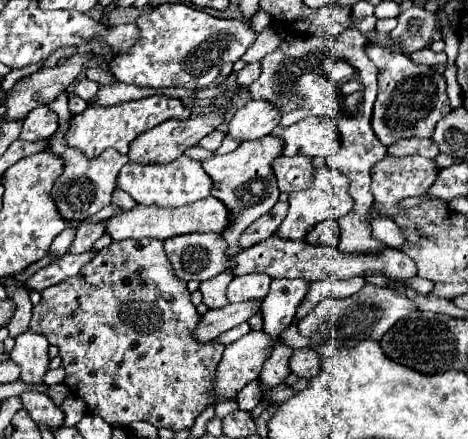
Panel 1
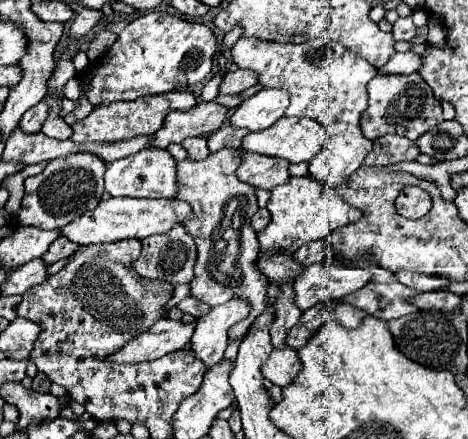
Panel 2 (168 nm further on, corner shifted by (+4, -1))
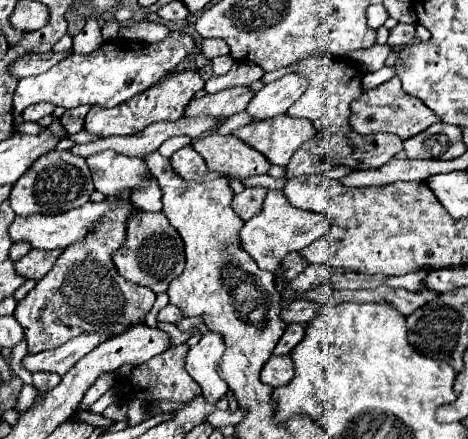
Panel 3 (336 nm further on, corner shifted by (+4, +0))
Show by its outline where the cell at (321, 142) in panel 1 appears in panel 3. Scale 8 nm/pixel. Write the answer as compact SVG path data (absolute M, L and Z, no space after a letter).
M289 114L273 116L271 120L259 120L249 126L237 128L233 134L247 146L261 152L271 164L285 166L295 150L315 134L315 126Z

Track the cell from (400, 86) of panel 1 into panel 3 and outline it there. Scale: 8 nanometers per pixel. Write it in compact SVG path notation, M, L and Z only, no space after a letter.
M391 78L383 82L381 86L363 92L363 96L351 104L351 116L349 124L359 134L377 134L377 132L391 132L395 136L401 136L401 140L407 140L423 130L427 130L431 124L439 122L439 118L415 96L403 92L401 80Z

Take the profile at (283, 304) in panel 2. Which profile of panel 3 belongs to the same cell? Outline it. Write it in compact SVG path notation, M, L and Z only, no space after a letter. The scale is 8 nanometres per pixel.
M269 190L261 214L253 216L251 220L247 220L243 224L243 228L239 232L239 242L241 242L241 248L249 252L249 256L255 260L259 268L277 274L279 262L289 252L297 252L303 246L309 246L311 242L323 238L327 228L329 228L327 216L299 210L299 208L289 204L289 200L283 196L281 190Z

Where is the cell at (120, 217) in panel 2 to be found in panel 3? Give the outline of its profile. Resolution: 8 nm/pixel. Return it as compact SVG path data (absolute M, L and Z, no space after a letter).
M103 200L103 202L87 202L83 204L83 208L75 208L71 212L63 212L59 216L15 216L9 236L11 242L29 242L31 248L39 248L39 250L53 250L53 248L67 248L73 242L79 242L87 236L89 228L93 226L93 222L97 222L107 210L113 210L117 202L113 200Z

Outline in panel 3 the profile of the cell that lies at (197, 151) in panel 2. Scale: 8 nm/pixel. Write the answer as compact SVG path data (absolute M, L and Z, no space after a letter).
M185 146L181 150L177 150L171 156L171 170L181 176L183 180L195 180L195 182L205 182L205 180L215 180L221 178L223 174L219 172L211 172L205 164L205 160L191 148Z

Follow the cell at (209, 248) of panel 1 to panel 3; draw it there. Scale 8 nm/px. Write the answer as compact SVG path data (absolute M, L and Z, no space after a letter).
M141 212L139 216L127 218L127 240L119 252L113 256L117 272L139 286L151 288L155 294L167 292L167 286L175 276L181 276L185 268L183 258L183 240L179 232L169 224L163 212Z

